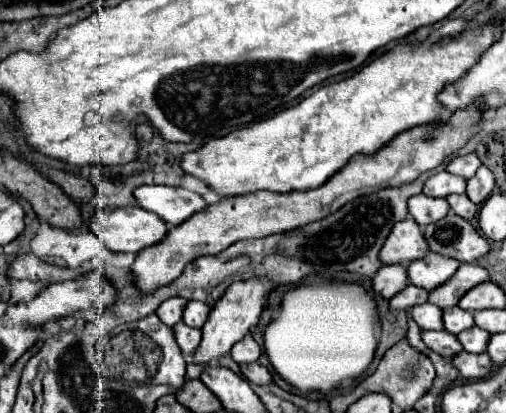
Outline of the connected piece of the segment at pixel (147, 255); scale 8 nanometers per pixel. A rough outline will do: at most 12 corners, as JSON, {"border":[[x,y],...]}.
{"border":[[474,104],[402,132],[314,190],[222,198],[132,264],[142,292],[238,240],[326,218],[460,150]]}

